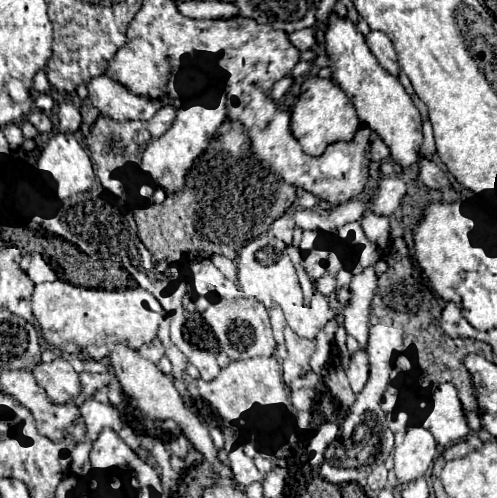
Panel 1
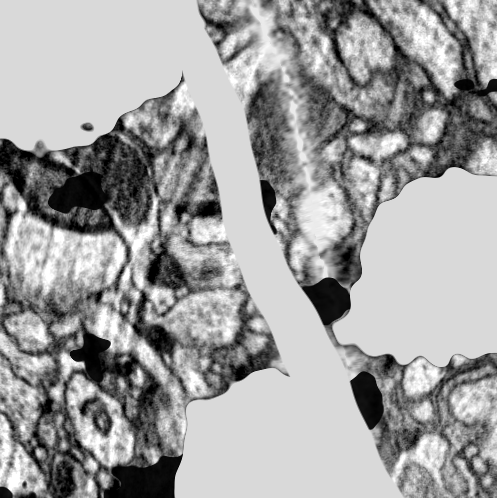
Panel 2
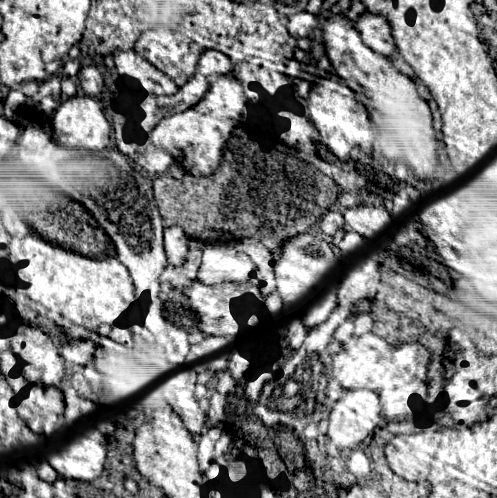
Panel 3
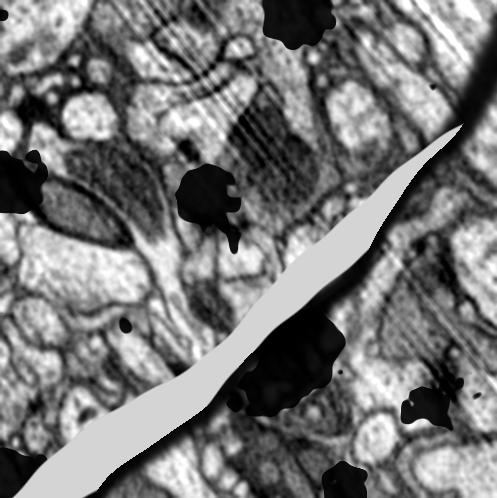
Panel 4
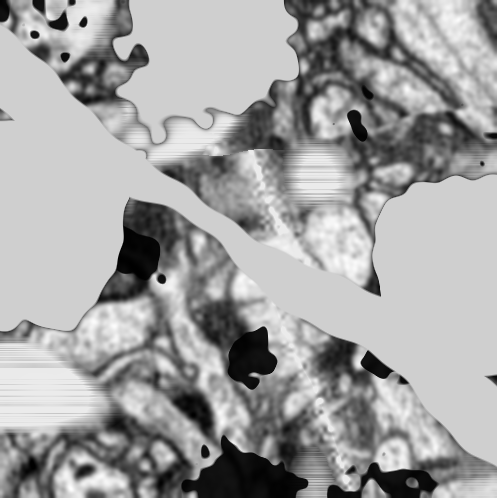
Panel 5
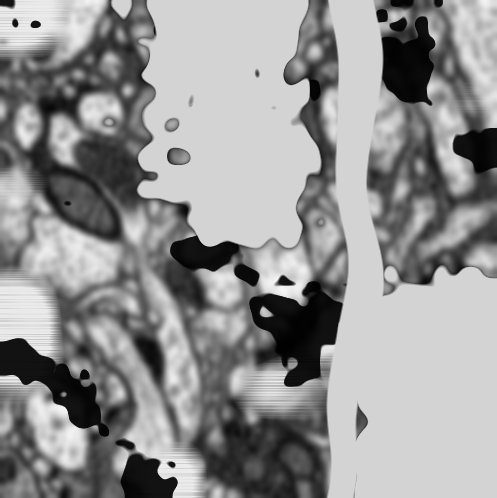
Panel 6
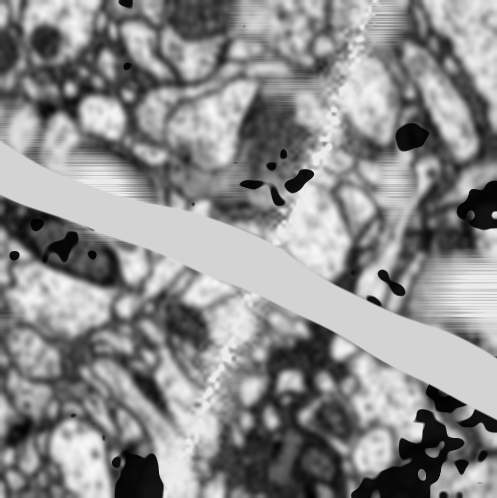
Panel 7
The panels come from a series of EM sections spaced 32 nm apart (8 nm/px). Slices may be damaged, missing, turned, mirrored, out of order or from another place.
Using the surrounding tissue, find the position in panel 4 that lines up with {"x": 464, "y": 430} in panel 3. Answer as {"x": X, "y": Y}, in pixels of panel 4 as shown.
{"x": 484, "y": 441}

